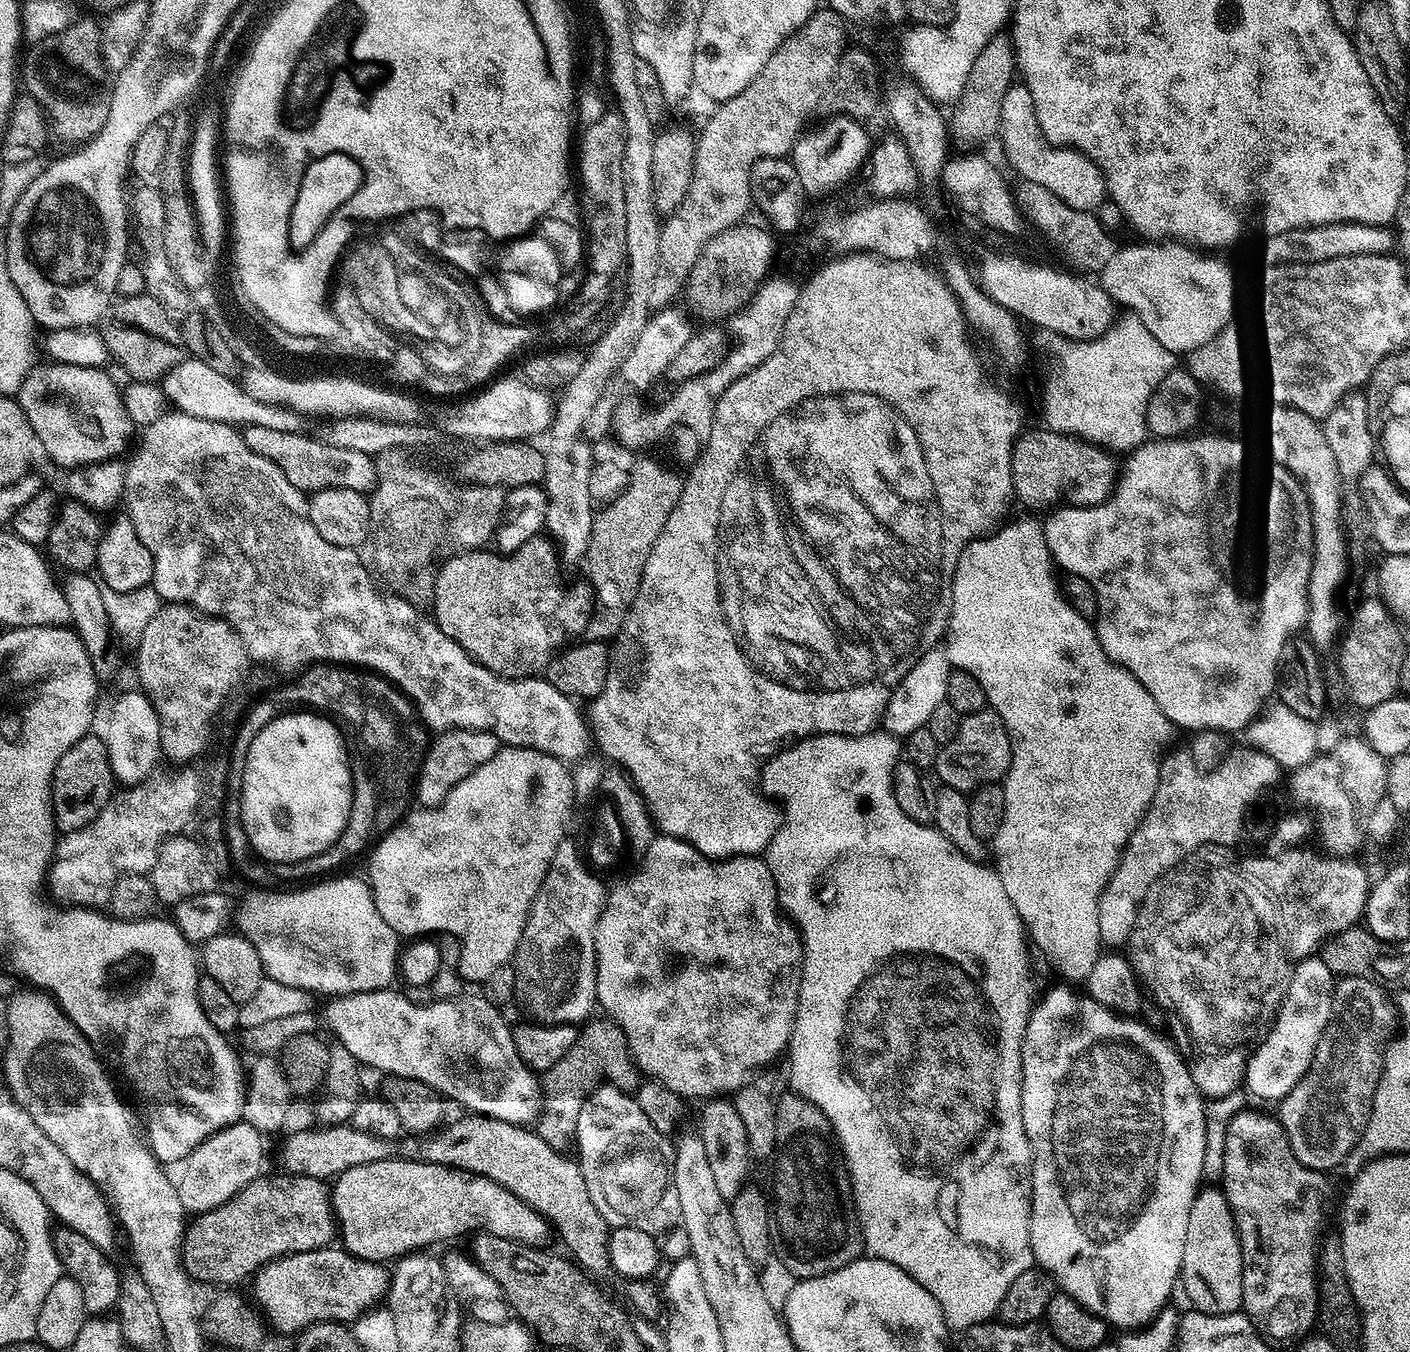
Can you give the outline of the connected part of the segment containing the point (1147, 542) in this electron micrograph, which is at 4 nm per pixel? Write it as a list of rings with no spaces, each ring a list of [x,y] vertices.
[[[1152,438],[1127,453],[1125,460],[1128,461],[1125,462],[1124,469],[1119,469],[1114,487],[1100,504],[1088,507],[1060,506],[1048,521],[1043,521],[1044,541],[1048,552],[1059,567],[1061,564],[1065,568],[1065,573],[1086,578],[1086,582],[1094,586],[1094,627],[1102,650],[1145,688],[1150,698],[1158,702],[1162,714],[1166,714],[1166,718],[1177,729],[1215,729],[1217,724],[1224,724],[1224,732],[1239,733],[1236,724],[1247,729],[1269,703],[1268,695],[1278,688],[1278,682],[1272,678],[1272,668],[1281,671],[1282,662],[1276,659],[1276,652],[1284,656],[1290,644],[1284,636],[1292,640],[1296,631],[1305,627],[1306,622],[1300,616],[1307,620],[1309,615],[1309,612],[1302,612],[1300,607],[1292,603],[1290,590],[1282,588],[1281,562],[1276,561],[1276,568],[1272,568],[1272,544],[1280,540],[1278,534],[1282,534],[1282,522],[1258,522],[1257,503],[1228,502],[1224,478],[1220,480],[1220,484],[1204,484],[1204,476],[1200,476],[1200,452],[1192,452],[1188,444],[1170,444],[1167,440]]]

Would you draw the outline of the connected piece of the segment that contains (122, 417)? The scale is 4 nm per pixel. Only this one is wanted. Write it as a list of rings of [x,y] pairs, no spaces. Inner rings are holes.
[[[41,363],[33,367],[18,393],[20,409],[26,414],[42,452],[45,452],[54,463],[61,464],[64,470],[80,470],[85,465],[101,464],[113,458],[120,458],[128,439],[132,436],[134,420],[130,415],[130,408],[128,410],[124,405],[115,382],[104,373],[103,367],[51,363],[44,365]]]

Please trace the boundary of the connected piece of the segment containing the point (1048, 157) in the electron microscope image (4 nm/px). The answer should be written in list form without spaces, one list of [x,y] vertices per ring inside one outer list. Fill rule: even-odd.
[[[1022,82],[1013,83],[1006,90],[1006,98],[1000,110],[998,136],[1009,166],[1020,175],[1021,181],[1029,180],[1038,186],[1046,186],[1050,194],[1062,198],[1062,202],[1066,202],[1066,206],[1074,210],[1095,213],[1104,203],[1106,181],[1100,167],[1076,149],[1057,148],[1048,141],[1034,114],[1034,98],[1030,98],[1030,90]]]

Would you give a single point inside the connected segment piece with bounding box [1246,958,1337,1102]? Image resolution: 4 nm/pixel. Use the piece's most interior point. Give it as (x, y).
(1284, 1054)

